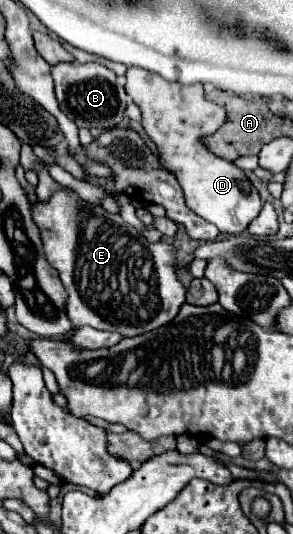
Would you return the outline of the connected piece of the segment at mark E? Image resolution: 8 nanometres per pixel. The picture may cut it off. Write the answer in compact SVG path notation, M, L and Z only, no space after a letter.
M68 186L52 192L46 202L32 202L32 218L40 228L48 264L60 272L74 328L92 326L130 338L176 318L186 288L178 278L174 246L160 240L148 244L144 234L126 224L120 214L86 204Z

